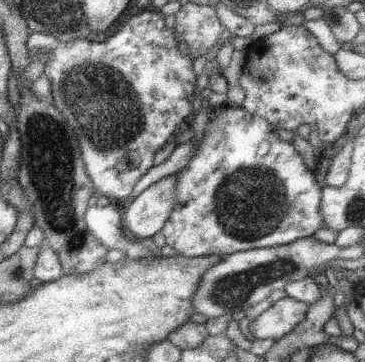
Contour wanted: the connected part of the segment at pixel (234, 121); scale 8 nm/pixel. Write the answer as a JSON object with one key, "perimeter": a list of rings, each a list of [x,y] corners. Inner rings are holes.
{"perimeter":[[[223,106],[208,110],[211,115],[214,112],[218,112],[218,115],[208,123],[199,149],[195,150],[195,154],[189,164],[185,168],[181,168],[181,172],[177,173],[177,188],[175,188],[177,190],[177,203],[174,205],[169,219],[161,230],[167,240],[167,245],[175,249],[178,256],[204,257],[224,255],[224,257],[227,257],[237,251],[286,245],[297,239],[310,237],[316,230],[323,228],[324,221],[320,214],[322,189],[317,183],[315,171],[309,169],[309,167],[305,169],[304,159],[297,152],[297,149],[289,141],[283,141],[271,123],[268,123],[264,118],[252,115],[245,111],[243,107]]]}

